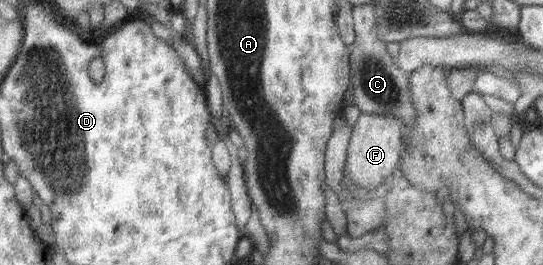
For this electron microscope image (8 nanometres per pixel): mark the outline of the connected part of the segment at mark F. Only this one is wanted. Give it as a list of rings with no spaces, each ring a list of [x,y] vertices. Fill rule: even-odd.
[[[363,113],[356,125],[351,145],[349,175],[357,185],[369,191],[379,189],[381,185],[390,181],[392,173],[400,167],[403,153],[404,122],[399,117],[389,117],[381,113]]]

